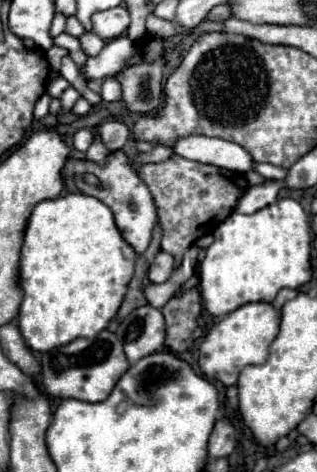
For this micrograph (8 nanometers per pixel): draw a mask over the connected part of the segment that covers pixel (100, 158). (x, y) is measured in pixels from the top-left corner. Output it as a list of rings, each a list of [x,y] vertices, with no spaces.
[[[97,139],[89,149],[87,149],[87,161],[93,161],[93,163],[97,163],[97,165],[103,165],[105,163],[105,159],[107,159],[107,155],[109,155],[109,151],[105,149],[105,145]]]

